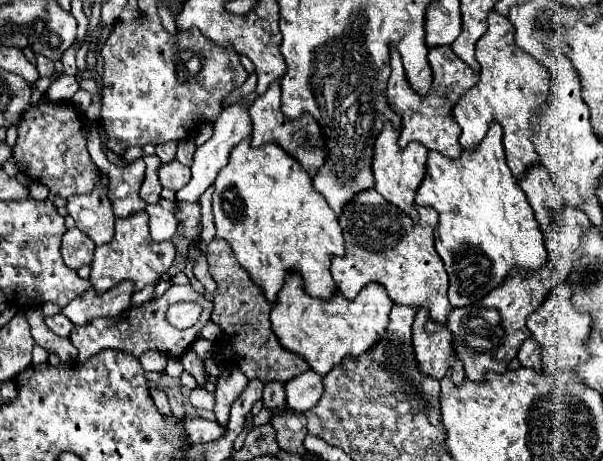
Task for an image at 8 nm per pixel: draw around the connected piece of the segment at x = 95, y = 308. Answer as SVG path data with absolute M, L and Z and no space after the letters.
M121 281L119 285L115 285L115 289L109 289L105 293L95 293L93 289L87 289L81 297L73 299L67 307L63 307L61 313L73 325L87 325L97 317L119 315L121 311L131 307L131 299L133 299L131 281Z

